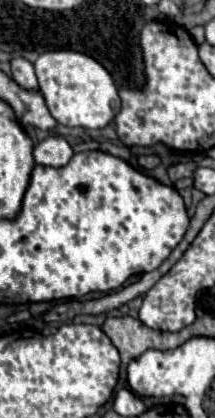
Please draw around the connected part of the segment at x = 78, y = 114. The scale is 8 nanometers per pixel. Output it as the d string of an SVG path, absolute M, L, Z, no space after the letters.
M50 50L38 56L34 70L50 114L64 126L104 128L120 110L120 98L112 76L92 56L74 50Z

